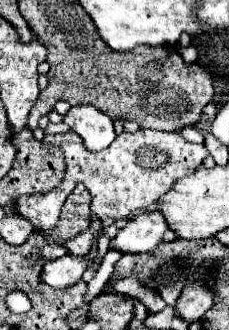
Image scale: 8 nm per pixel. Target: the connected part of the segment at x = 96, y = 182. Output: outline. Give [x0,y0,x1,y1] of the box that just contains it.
[17,129,209,231]

